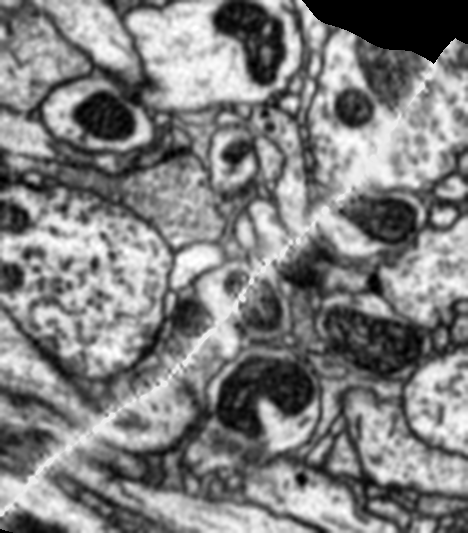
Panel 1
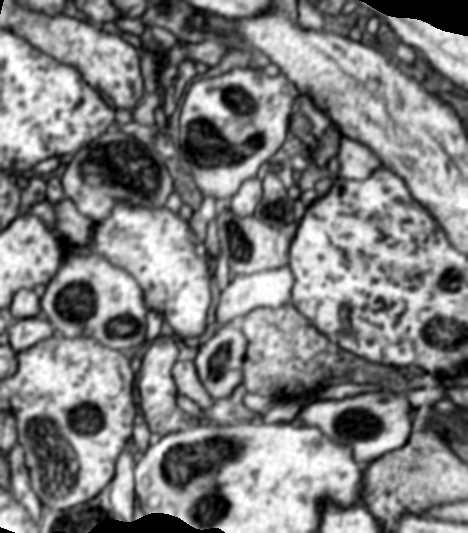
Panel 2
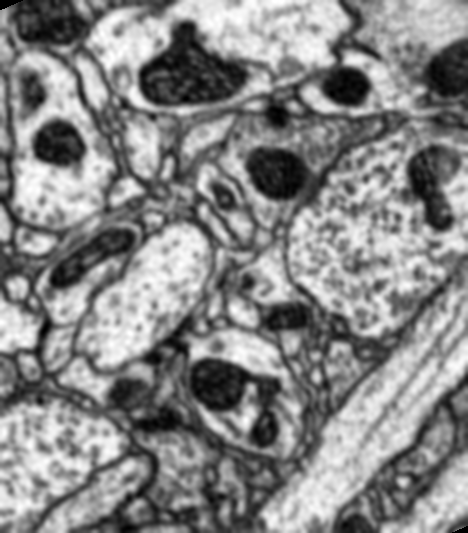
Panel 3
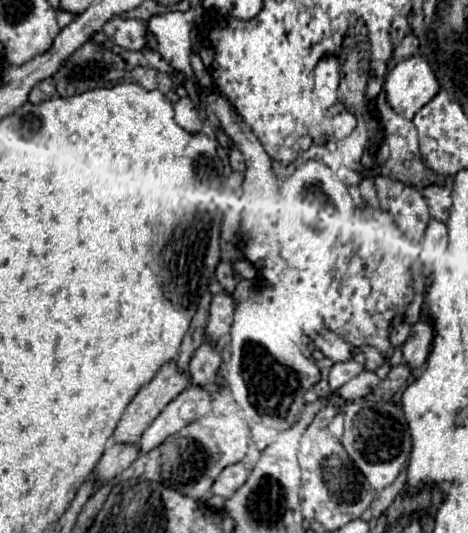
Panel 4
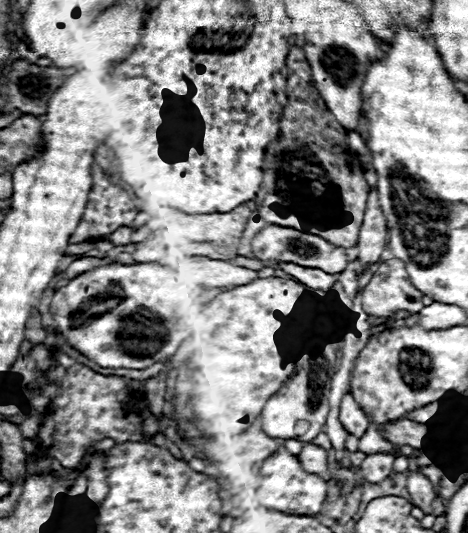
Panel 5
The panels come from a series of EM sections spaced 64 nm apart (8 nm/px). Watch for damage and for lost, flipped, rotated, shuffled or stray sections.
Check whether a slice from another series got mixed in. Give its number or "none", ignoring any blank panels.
4

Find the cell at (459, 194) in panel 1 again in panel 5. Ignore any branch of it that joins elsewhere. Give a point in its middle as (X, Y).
(356, 421)

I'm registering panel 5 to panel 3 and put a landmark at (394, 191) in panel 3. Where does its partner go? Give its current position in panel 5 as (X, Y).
(233, 71)

